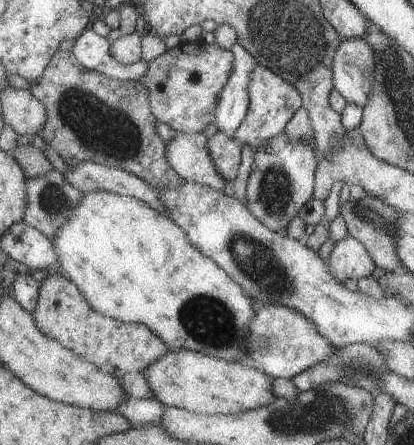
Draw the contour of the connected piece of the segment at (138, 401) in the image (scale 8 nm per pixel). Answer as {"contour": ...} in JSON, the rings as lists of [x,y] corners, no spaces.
{"contour":[[[126,396],[115,407],[114,411],[119,413],[121,417],[128,419],[132,426],[137,426],[144,423],[159,424],[159,419],[163,415],[163,407],[165,405],[157,401],[153,396],[151,399]]]}

